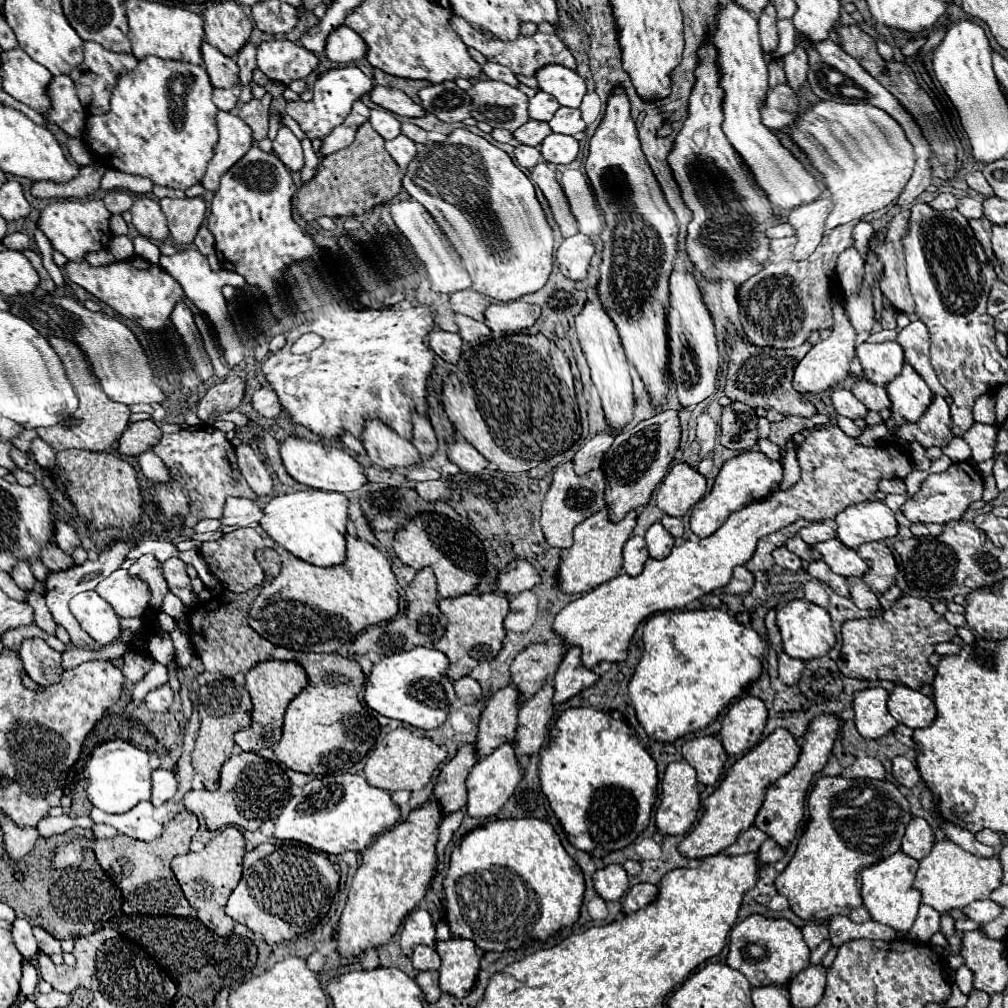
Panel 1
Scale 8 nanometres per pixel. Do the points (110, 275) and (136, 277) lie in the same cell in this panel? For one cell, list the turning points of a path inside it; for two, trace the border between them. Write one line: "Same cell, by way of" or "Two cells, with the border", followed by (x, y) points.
Same cell, by way of (131, 289)

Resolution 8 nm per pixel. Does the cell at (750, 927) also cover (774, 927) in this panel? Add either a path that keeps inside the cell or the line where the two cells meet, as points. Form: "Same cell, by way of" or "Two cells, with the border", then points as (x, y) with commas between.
Same cell, by way of (764, 936)

